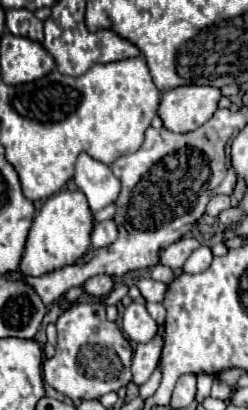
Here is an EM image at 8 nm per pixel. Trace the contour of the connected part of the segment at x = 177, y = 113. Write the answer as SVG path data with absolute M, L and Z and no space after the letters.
M182 85L162 95L158 115L164 127L176 133L188 133L204 125L218 109L222 93L210 85Z

